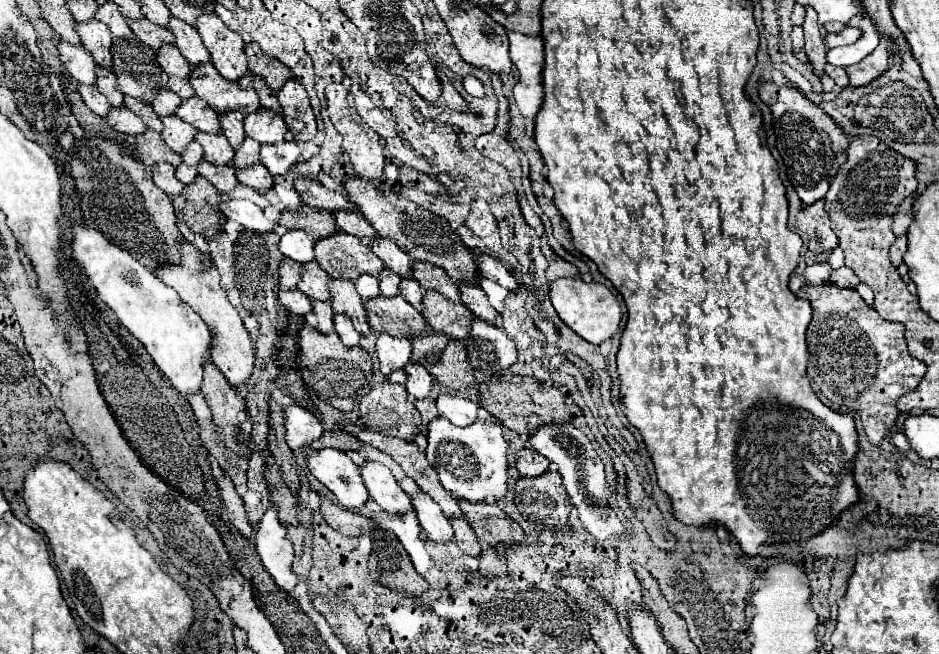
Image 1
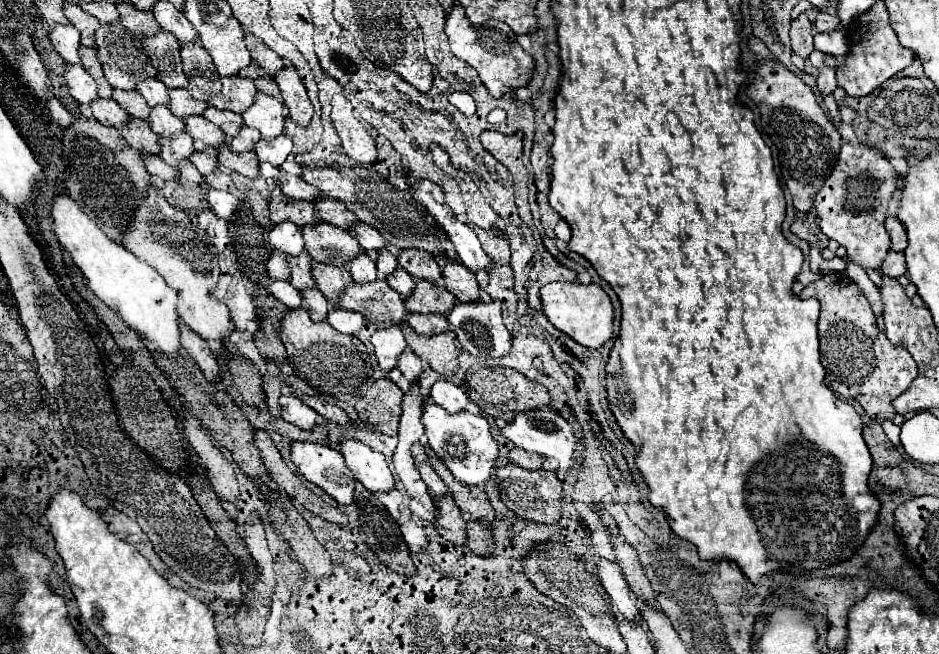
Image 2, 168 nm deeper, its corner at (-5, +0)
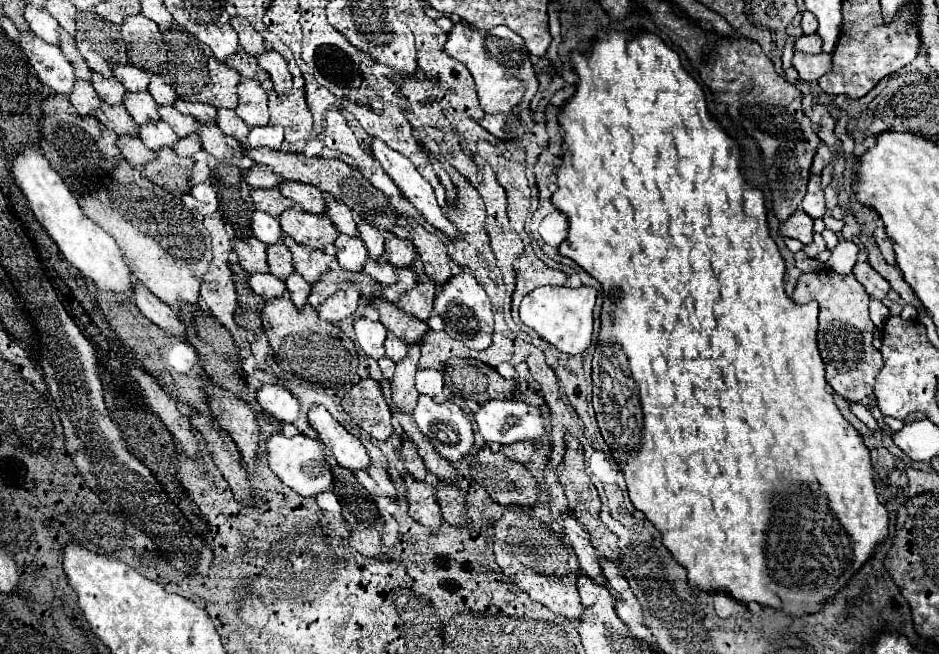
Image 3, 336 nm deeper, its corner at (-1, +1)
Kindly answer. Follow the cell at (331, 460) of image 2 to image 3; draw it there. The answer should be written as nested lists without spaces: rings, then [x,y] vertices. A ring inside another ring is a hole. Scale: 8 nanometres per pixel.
[[[282,433],[270,435],[266,439],[266,451],[268,451],[268,465],[278,475],[278,479],[292,487],[296,493],[304,497],[316,497],[322,491],[332,489],[332,467],[322,451],[322,443],[318,439],[310,439],[302,433],[296,433],[292,437],[286,437]]]

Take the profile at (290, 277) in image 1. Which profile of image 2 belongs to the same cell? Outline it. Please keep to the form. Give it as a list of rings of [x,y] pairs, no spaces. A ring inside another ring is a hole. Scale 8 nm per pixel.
[[[278,250],[272,252],[270,260],[266,262],[270,280],[288,280],[288,278],[290,278],[290,266],[288,266],[288,260],[290,260],[288,254],[282,254],[282,252],[278,252]]]

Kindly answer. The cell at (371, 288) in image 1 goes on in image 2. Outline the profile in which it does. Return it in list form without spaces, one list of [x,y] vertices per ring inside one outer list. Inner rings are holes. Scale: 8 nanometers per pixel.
[[[360,254],[350,264],[350,274],[354,282],[374,282],[376,280],[376,262],[368,254]]]

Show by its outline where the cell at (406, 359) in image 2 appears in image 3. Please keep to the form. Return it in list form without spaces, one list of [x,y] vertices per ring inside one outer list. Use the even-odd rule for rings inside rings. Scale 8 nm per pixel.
[[[388,335],[384,341],[384,349],[386,349],[386,357],[390,357],[392,361],[400,361],[402,357],[406,357],[406,343],[394,335]]]

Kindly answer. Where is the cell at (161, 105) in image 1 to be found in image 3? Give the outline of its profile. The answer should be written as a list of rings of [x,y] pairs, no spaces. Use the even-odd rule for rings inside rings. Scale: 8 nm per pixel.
[[[126,63],[126,65],[118,65],[114,67],[114,77],[126,87],[126,91],[146,91],[148,89],[148,83],[150,83],[150,75],[144,73],[142,69]]]

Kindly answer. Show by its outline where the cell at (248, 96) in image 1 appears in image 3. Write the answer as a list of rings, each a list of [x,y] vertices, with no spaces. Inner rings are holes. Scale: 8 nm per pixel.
[[[162,29],[162,39],[168,49],[168,79],[174,83],[176,93],[184,101],[202,101],[210,103],[214,107],[228,107],[234,109],[238,105],[238,93],[236,85],[240,81],[240,75],[236,69],[228,67],[226,63],[220,63],[208,45],[188,35],[184,29]],[[178,33],[178,37],[176,37]],[[172,49],[172,51],[170,51]]]

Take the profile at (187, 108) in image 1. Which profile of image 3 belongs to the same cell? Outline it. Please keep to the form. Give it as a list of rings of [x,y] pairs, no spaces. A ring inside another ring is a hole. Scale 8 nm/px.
[[[152,75],[150,77],[148,93],[154,97],[154,101],[158,101],[158,105],[174,105],[174,101],[178,99],[174,87],[162,75]]]

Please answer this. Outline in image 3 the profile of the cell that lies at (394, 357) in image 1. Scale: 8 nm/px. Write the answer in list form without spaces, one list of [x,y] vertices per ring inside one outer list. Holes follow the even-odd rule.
[[[360,317],[354,321],[354,331],[358,331],[358,343],[368,357],[374,357],[374,359],[384,357],[384,339],[388,331],[380,321]]]

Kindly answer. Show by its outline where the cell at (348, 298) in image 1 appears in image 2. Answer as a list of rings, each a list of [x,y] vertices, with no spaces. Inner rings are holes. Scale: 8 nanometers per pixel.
[[[318,262],[312,264],[312,276],[316,280],[316,288],[326,296],[328,304],[332,308],[340,306],[342,290],[350,286],[354,280],[350,278],[348,268],[338,268],[338,266],[322,266]]]

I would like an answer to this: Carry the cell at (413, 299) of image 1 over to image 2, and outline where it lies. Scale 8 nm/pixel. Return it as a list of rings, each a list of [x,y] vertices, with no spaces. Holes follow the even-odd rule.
[[[396,270],[394,274],[388,276],[388,284],[402,296],[402,298],[408,298],[412,292],[414,292],[414,278],[410,278],[410,274],[406,274],[406,270]]]

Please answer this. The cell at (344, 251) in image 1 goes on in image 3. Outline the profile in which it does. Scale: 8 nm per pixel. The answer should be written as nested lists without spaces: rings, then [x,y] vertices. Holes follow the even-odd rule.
[[[292,207],[286,213],[282,213],[280,225],[282,231],[290,235],[296,243],[312,249],[324,249],[338,237],[338,231],[334,229],[326,215],[306,213],[300,207]]]

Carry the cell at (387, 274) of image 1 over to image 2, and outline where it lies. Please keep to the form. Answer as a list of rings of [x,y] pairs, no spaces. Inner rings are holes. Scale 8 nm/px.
[[[382,248],[382,250],[378,252],[378,262],[376,262],[376,266],[378,266],[378,276],[380,276],[382,280],[386,280],[386,276],[392,274],[392,272],[398,268],[398,258],[396,258],[390,250]]]

